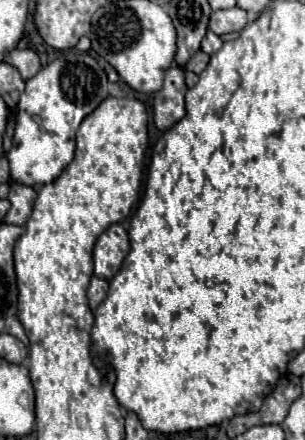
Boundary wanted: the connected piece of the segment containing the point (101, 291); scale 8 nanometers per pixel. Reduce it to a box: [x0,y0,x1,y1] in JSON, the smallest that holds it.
[88,277,108,311]

